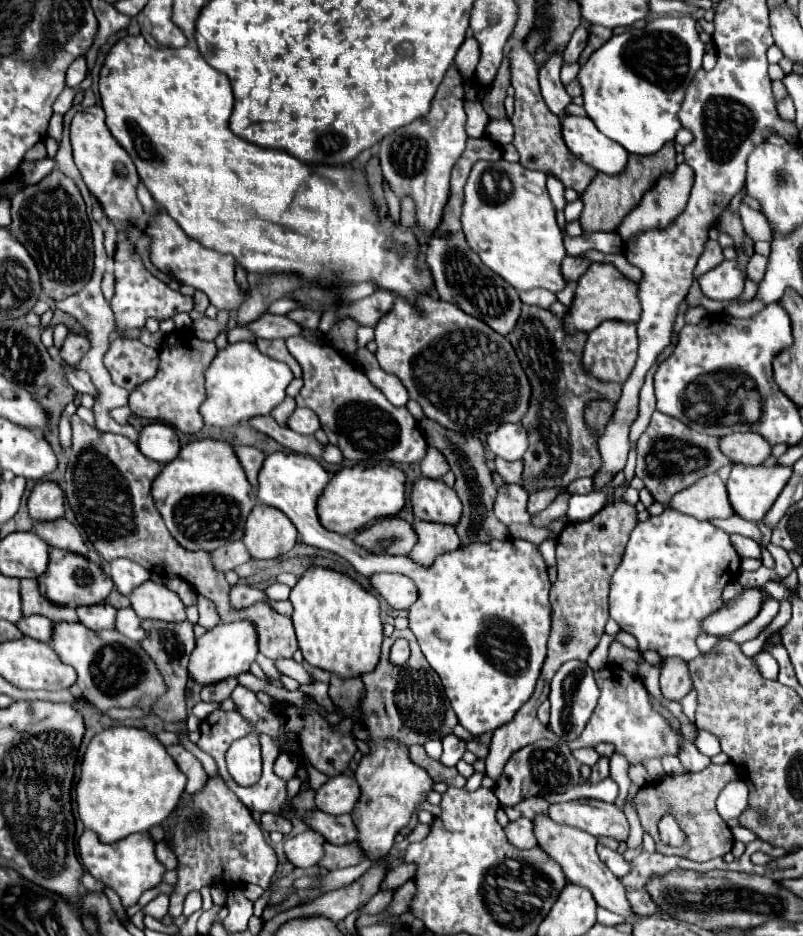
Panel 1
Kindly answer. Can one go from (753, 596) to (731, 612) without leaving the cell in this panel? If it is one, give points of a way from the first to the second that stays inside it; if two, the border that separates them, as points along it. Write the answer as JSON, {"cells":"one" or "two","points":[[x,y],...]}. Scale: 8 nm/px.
{"cells":"one","points":[[743,608]]}

